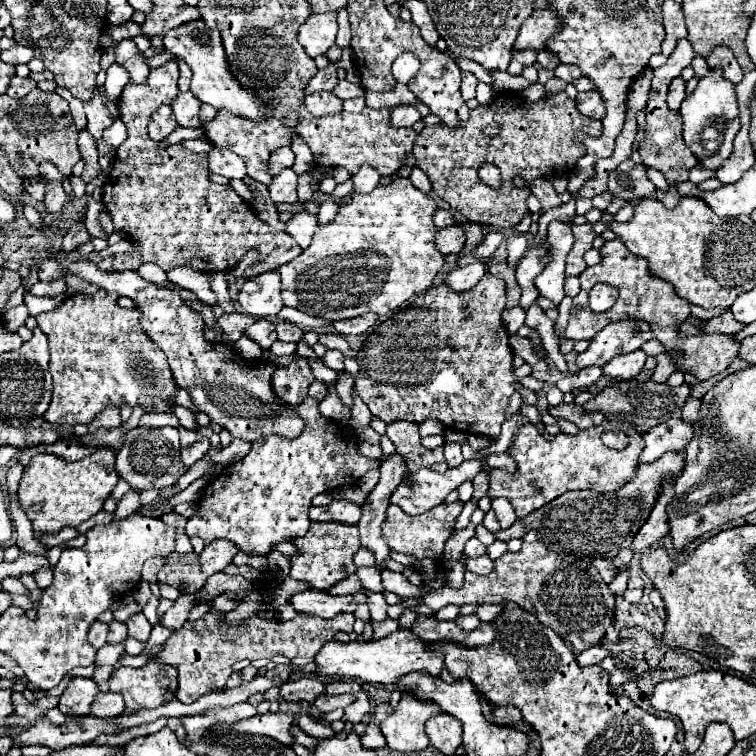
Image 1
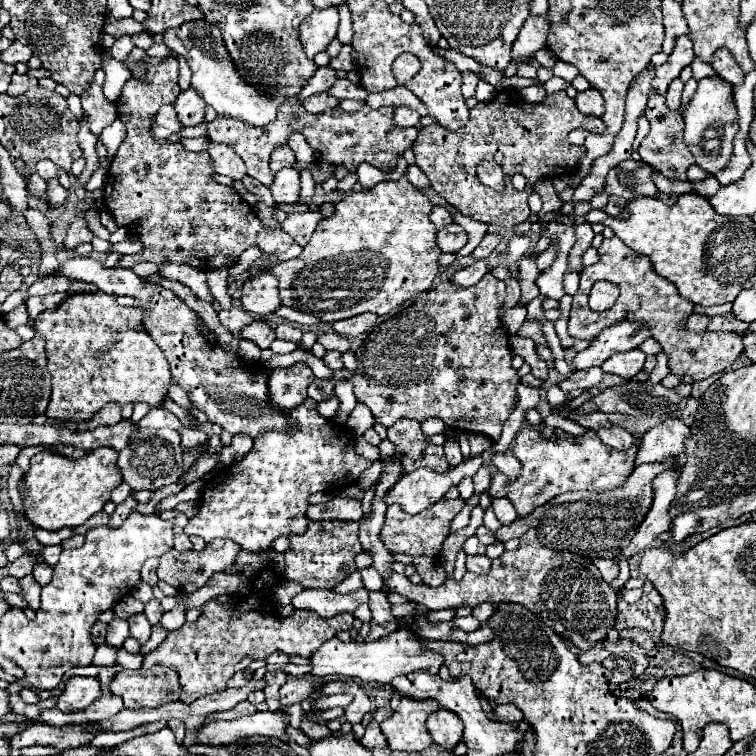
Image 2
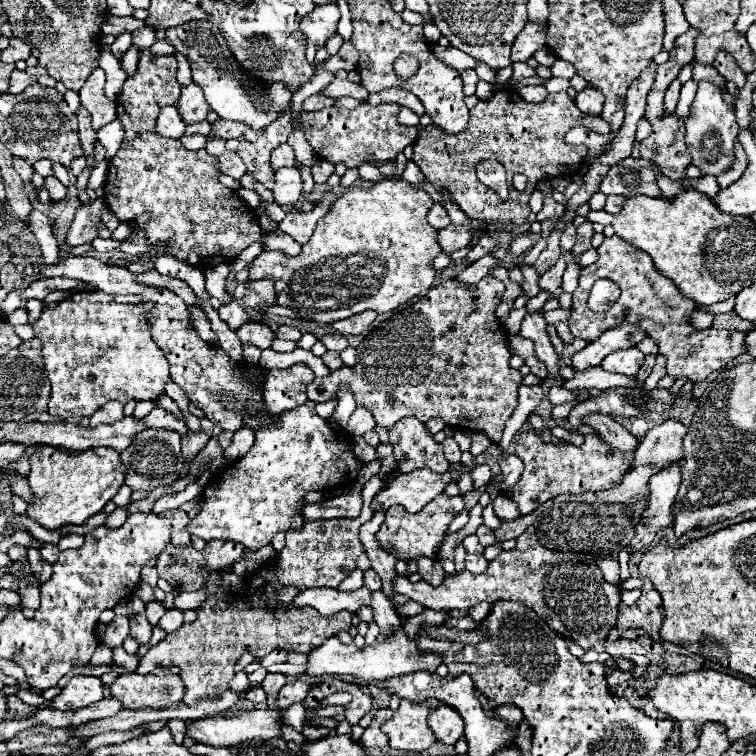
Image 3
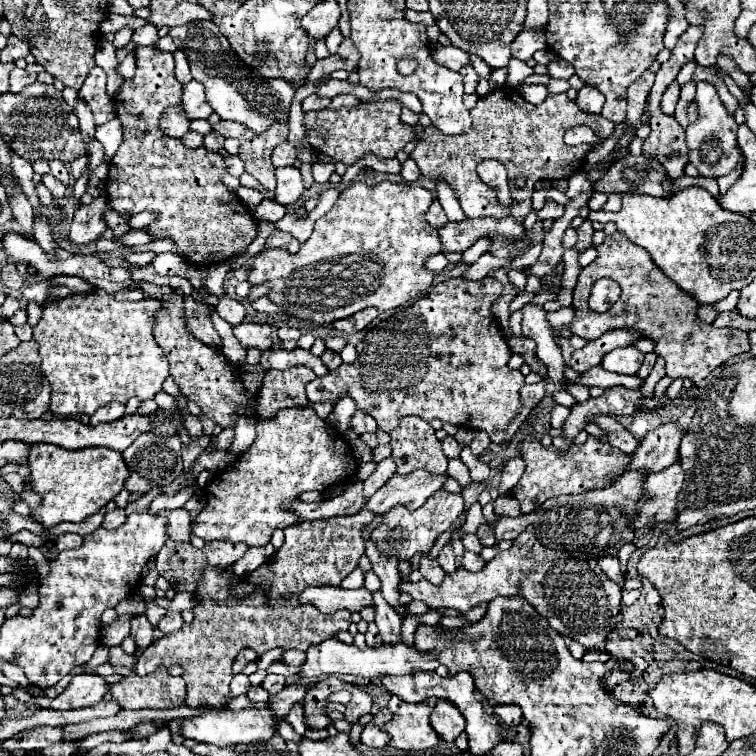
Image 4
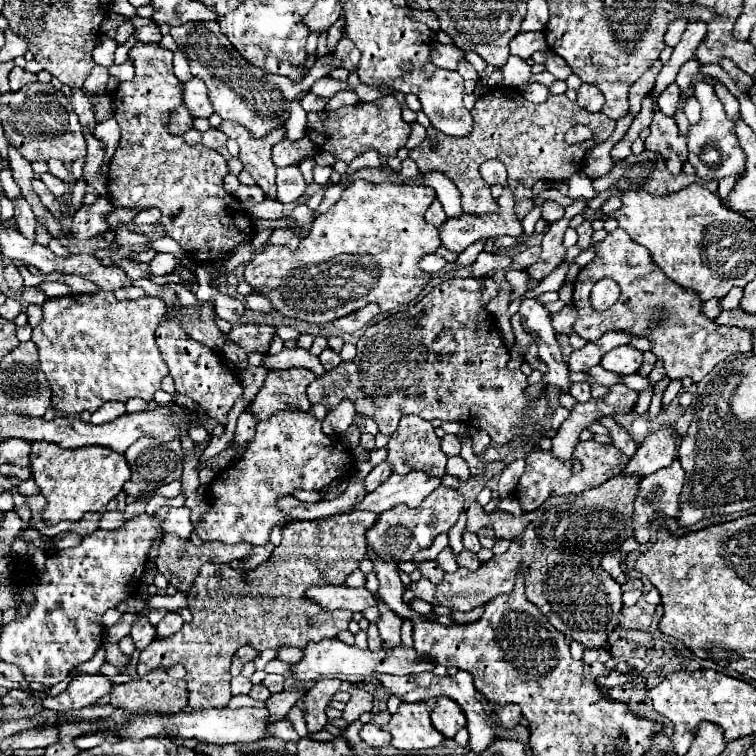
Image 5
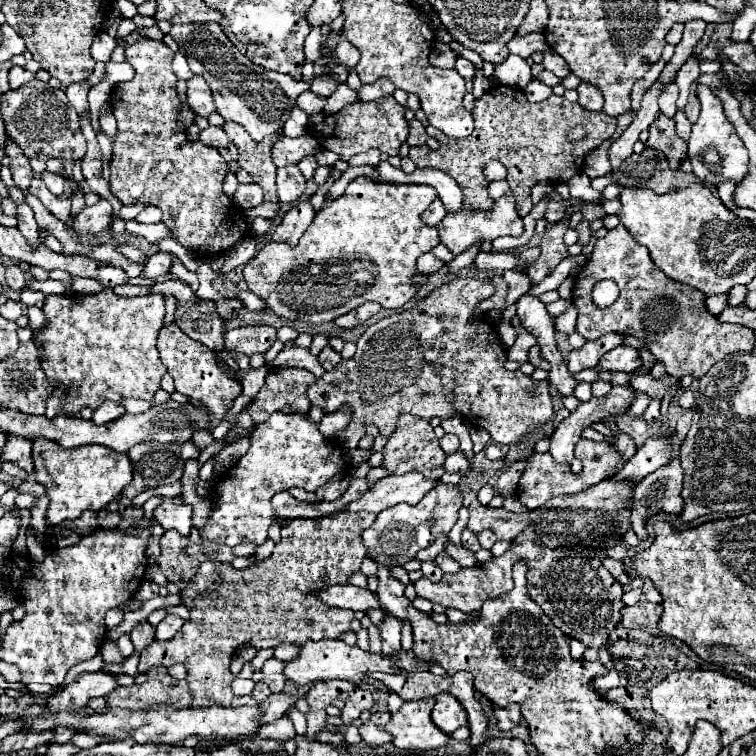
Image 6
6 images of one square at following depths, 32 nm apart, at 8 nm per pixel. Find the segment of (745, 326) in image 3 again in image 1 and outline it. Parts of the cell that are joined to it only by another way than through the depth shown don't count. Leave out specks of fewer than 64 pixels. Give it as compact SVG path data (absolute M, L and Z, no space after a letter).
M724 312L724 314L716 316L716 318L710 318L708 322L698 322L698 328L704 334L716 334L716 332L720 332L720 334L736 334L736 332L740 332L744 328L744 324L736 322L732 318L732 312Z

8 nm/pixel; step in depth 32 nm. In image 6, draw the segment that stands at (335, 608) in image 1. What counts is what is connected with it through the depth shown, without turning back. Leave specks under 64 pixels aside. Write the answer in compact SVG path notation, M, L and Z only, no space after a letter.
M328 586L322 590L316 590L316 596L330 608L348 608L348 610L368 610L368 608L380 608L378 596L372 594L368 588L356 588L356 586Z

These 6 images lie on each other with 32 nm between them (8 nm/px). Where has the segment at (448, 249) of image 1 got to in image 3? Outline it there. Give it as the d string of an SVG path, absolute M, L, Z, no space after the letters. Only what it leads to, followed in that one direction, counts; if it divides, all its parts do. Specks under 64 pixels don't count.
M452 224L448 228L438 230L438 244L446 254L452 254L460 248L466 248L470 244L470 238L472 238L472 232L464 226L454 226Z

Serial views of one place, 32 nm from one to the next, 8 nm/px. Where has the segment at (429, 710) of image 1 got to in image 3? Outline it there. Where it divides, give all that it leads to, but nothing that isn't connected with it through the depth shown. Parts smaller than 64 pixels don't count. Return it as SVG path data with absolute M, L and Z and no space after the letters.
M434 698L424 702L402 700L394 716L382 724L382 732L388 736L390 748L410 752L422 752L430 748L436 740L432 738L432 730L428 730L426 720L430 710L436 706L438 702Z

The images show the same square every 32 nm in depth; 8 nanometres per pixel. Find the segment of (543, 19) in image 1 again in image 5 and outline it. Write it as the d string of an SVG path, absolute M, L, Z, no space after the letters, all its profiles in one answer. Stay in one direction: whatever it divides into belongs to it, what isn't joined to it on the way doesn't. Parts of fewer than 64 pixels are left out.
M520 32L510 42L510 52L522 60L528 60L536 50L548 50L544 32Z

